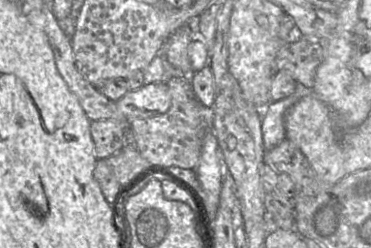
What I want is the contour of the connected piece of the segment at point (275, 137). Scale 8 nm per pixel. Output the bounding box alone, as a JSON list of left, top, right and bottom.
[262,86,308,150]

